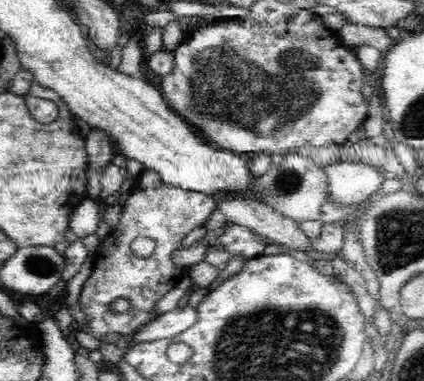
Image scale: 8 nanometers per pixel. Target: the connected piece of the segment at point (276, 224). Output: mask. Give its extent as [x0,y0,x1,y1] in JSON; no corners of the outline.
[216,196,315,253]

